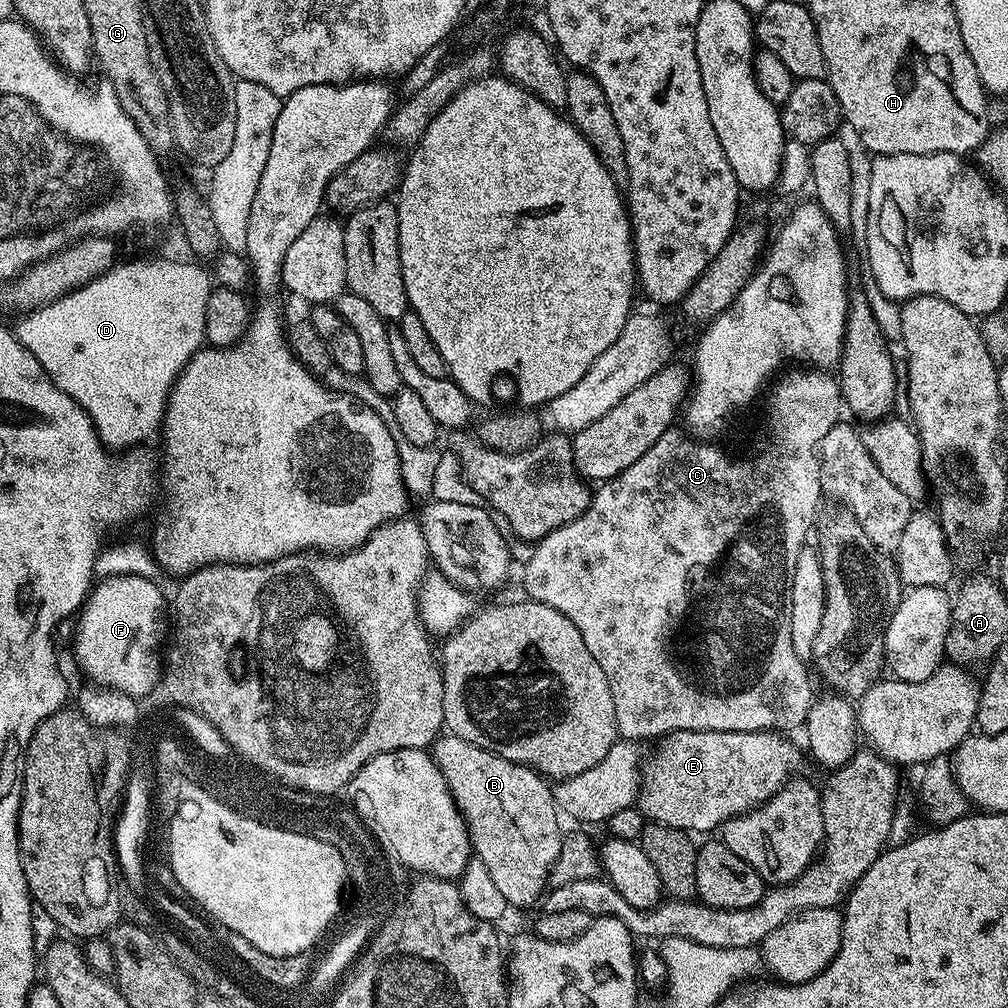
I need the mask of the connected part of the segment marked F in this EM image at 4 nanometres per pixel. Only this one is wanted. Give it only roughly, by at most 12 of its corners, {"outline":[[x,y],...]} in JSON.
{"outline":[[110,576],[78,613],[72,652],[91,683],[158,688],[166,596]]}

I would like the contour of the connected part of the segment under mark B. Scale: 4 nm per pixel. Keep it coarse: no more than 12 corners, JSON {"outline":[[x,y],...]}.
{"outline":[[451,734],[430,751],[513,909],[549,887],[553,785]]}

